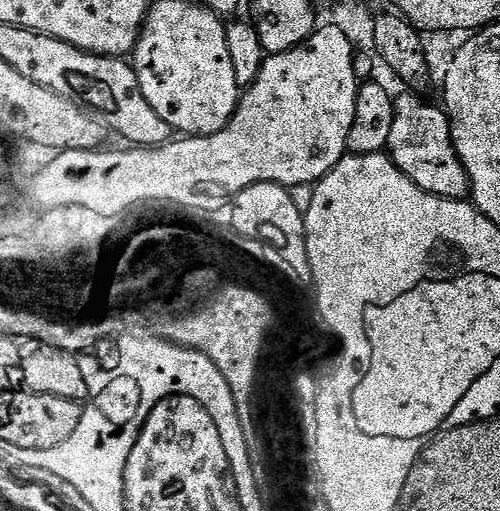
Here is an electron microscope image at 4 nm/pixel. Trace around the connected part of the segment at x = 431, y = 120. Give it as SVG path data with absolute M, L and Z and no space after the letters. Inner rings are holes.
M398 96L394 102L392 134L388 155L398 169L420 190L449 200L463 199L470 190L470 176L454 148L450 118L441 107L429 104L418 96Z

